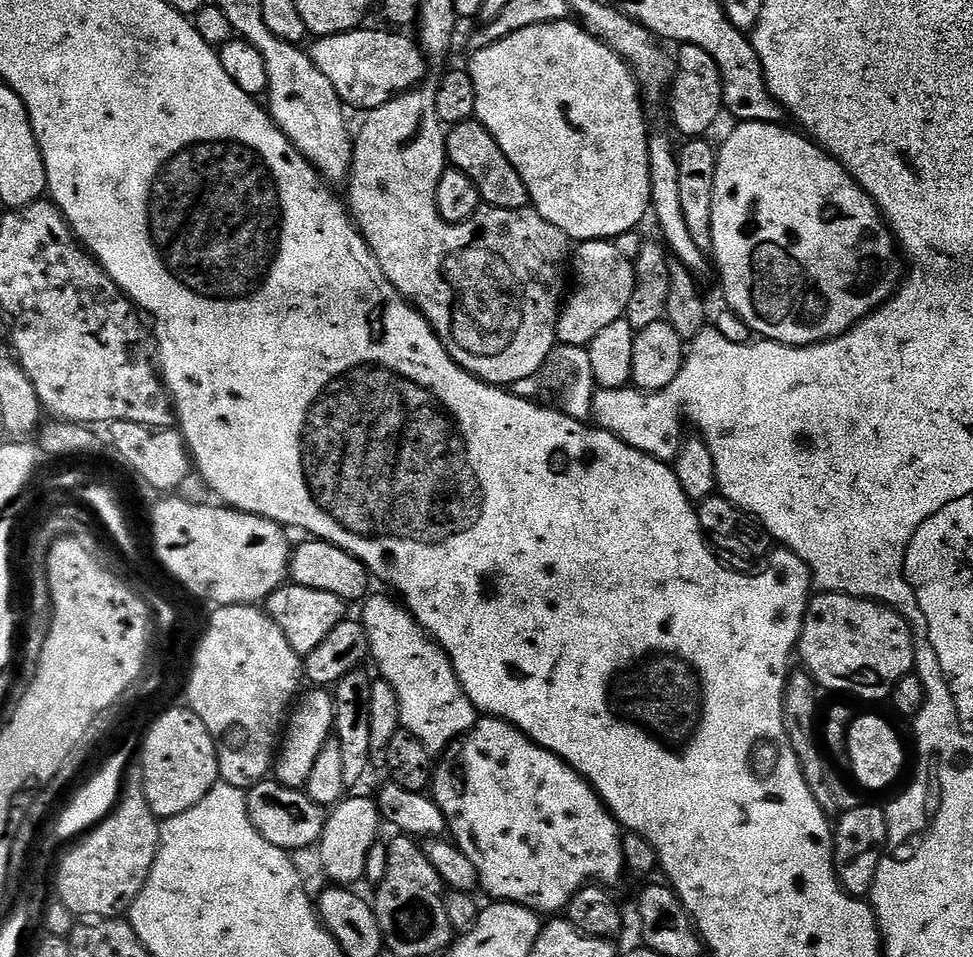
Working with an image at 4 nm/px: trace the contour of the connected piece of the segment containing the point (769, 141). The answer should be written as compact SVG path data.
M743 122L735 125L736 129L728 136L728 141L718 148L718 155L716 157L716 173L714 174L714 210L710 214L710 226L712 227L712 246L710 249L711 255L714 257L714 268L720 271L720 284L724 287L724 300L729 309L737 312L741 318L746 321L749 328L757 337L766 340L777 340L779 344L789 344L795 348L802 346L810 346L811 344L820 344L824 340L833 340L836 336L843 336L855 326L859 320L866 318L874 309L880 307L886 301L891 300L894 291L894 283L888 275L892 272L892 267L896 264L896 256L898 257L898 245L896 237L893 236L891 228L884 220L884 216L880 212L880 207L872 201L870 194L866 194L866 190L862 190L860 183L845 170L842 165L829 153L825 152L819 144L813 142L807 135L801 134L799 131L791 132L788 126L781 126L778 124L745 124Z

